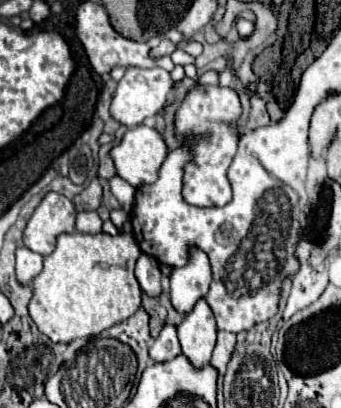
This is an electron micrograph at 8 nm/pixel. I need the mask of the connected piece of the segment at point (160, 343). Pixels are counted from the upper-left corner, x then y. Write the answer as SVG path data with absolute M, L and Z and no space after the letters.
M163 325L157 339L153 339L149 355L153 361L169 361L181 353L181 345L177 339L177 327L175 325Z

